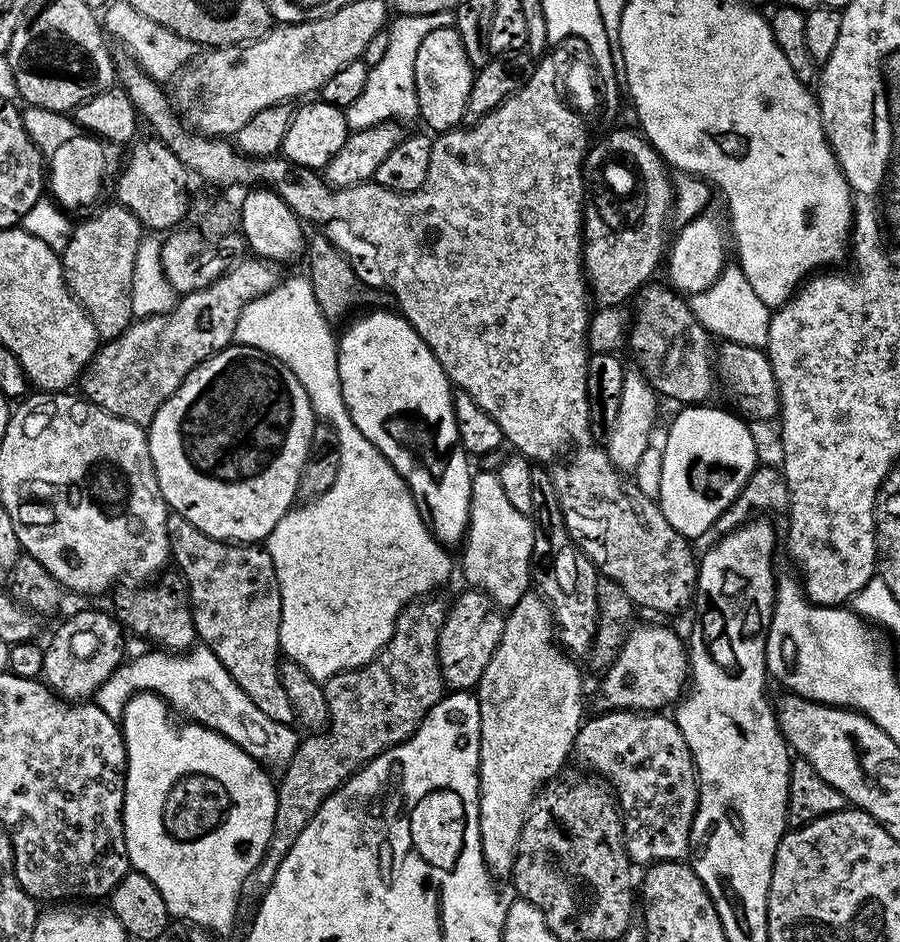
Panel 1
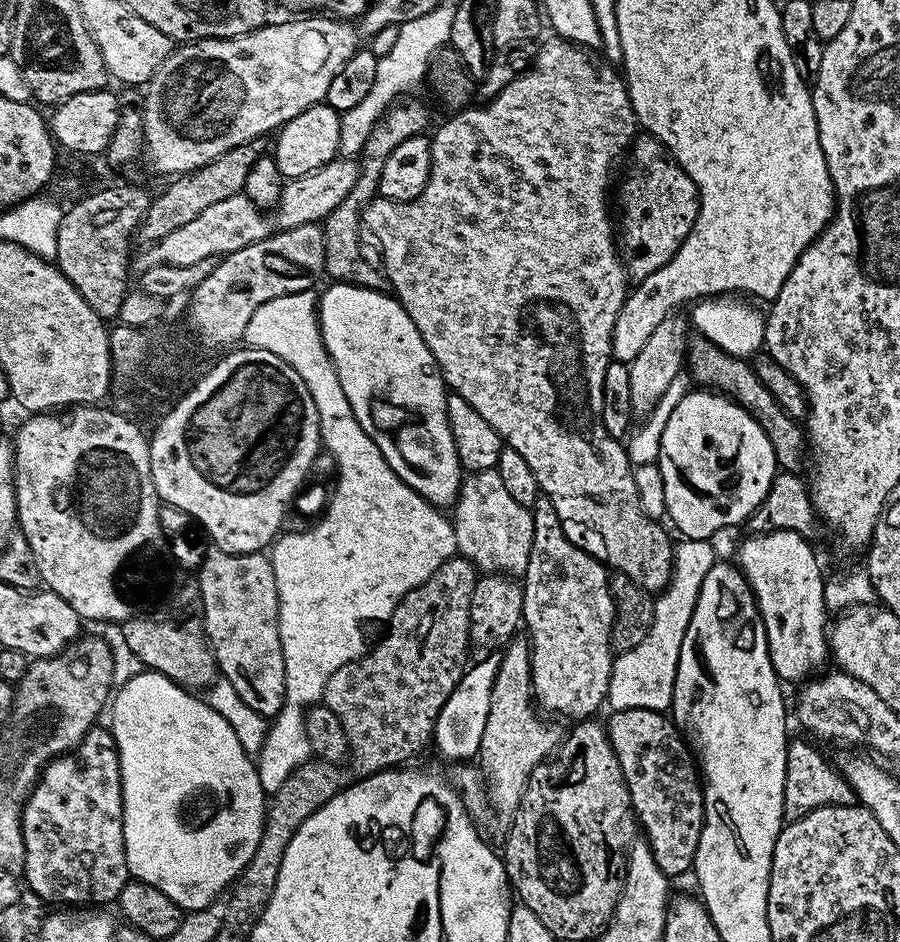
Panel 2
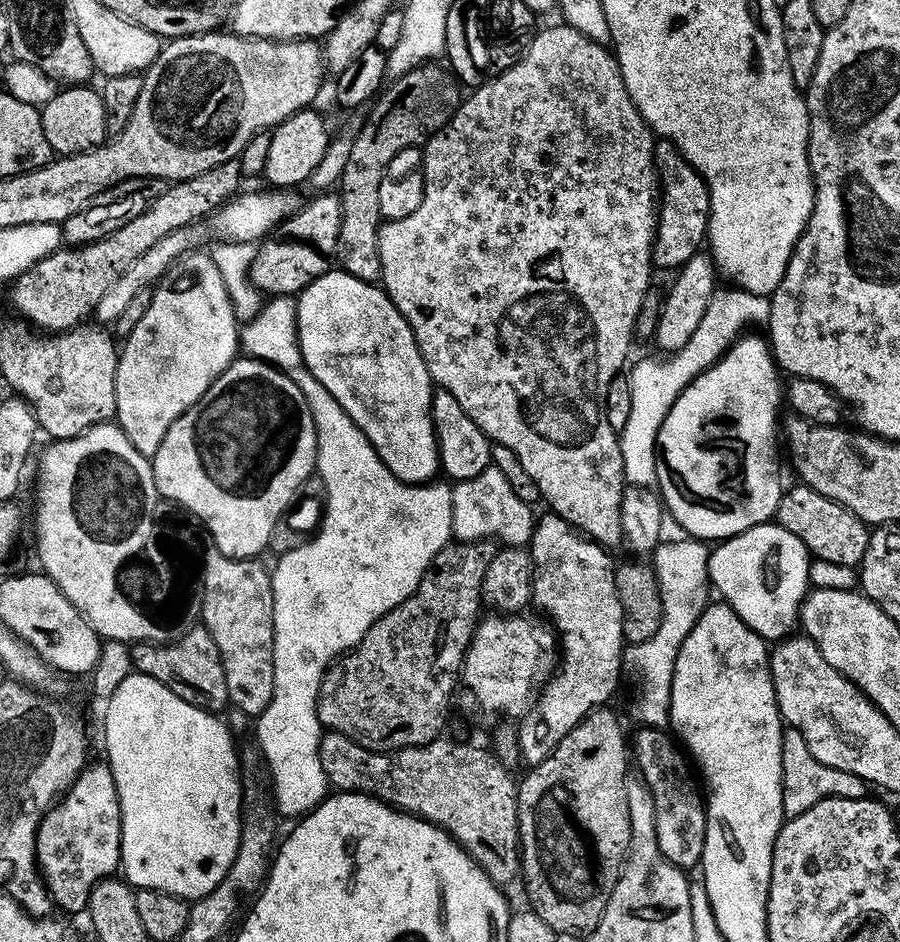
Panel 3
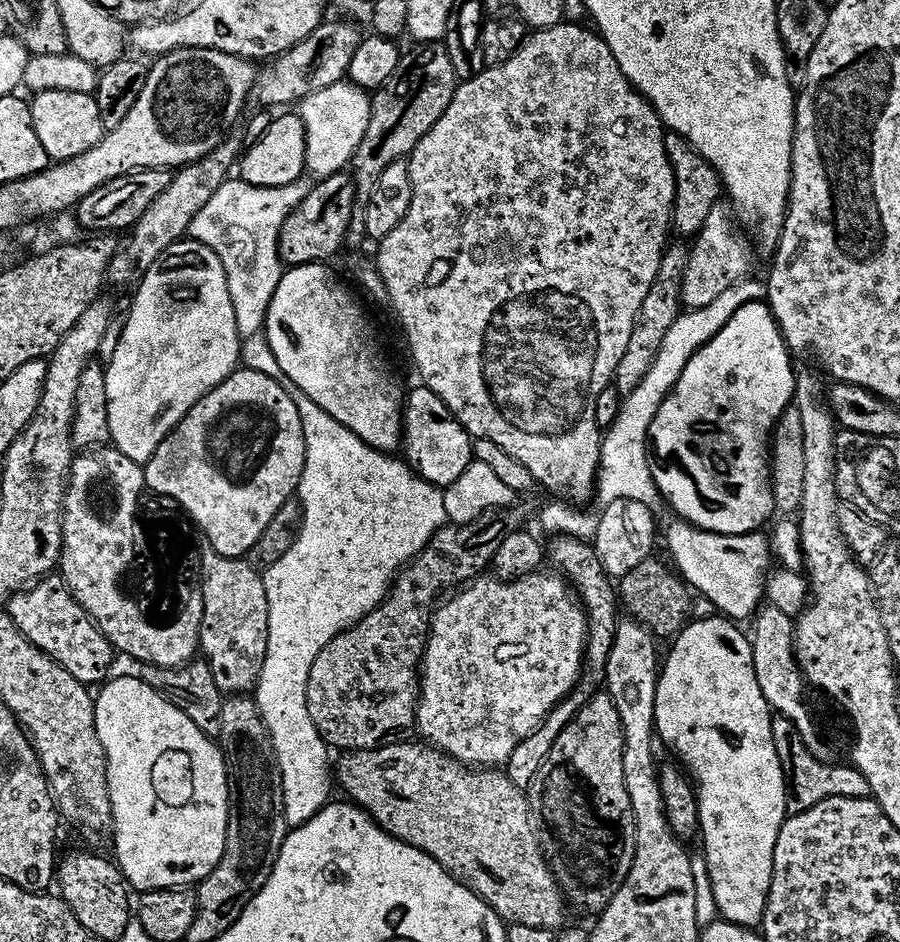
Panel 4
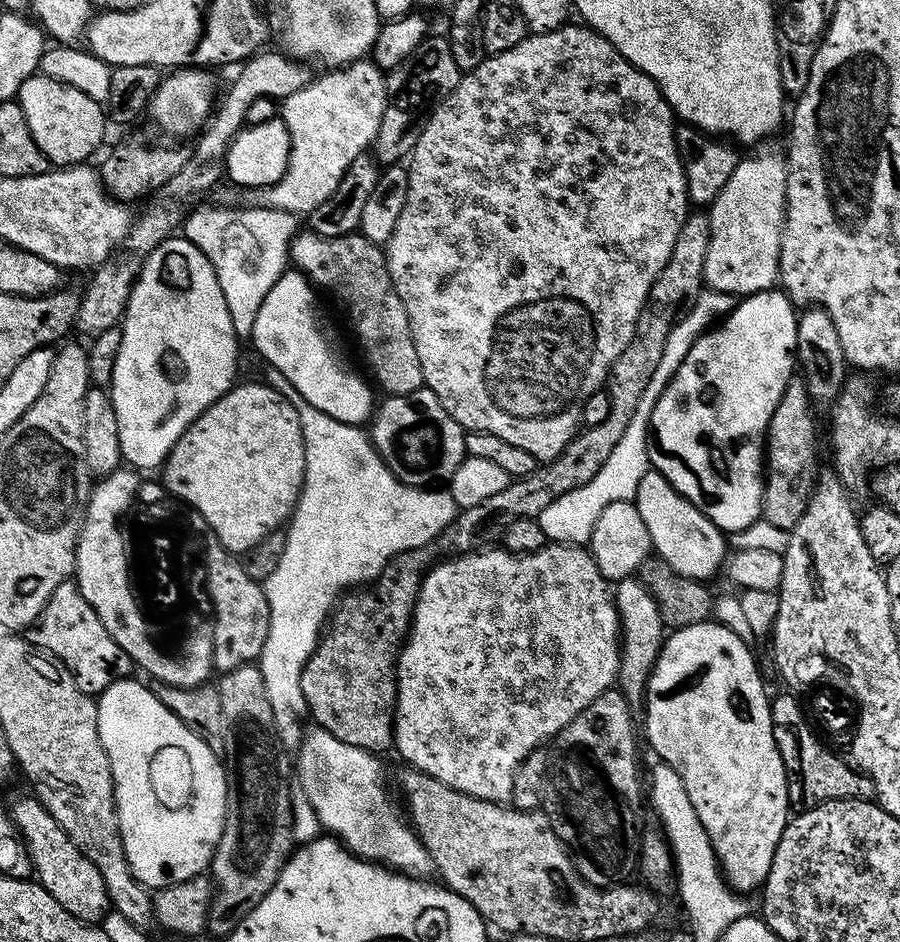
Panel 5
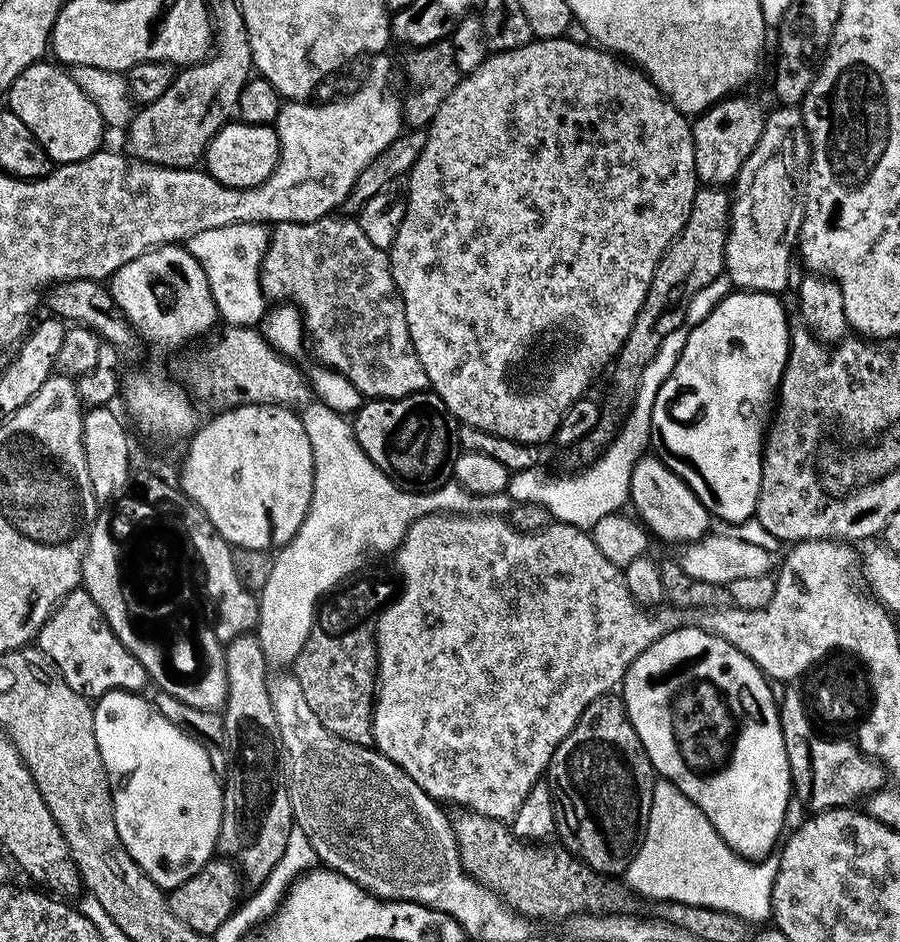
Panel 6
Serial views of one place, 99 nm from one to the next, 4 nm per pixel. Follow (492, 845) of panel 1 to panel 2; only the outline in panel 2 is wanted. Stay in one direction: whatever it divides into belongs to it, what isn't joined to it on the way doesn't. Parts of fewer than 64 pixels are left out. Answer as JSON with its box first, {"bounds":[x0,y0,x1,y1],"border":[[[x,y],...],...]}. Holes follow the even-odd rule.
{"bounds":[478,638,562,818],"border":[[[524,638],[509,640],[502,655],[504,657],[492,680],[492,689],[486,692],[490,714],[486,714],[486,730],[482,730],[478,764],[482,769],[484,787],[488,790],[489,809],[504,818],[510,818],[518,810],[530,774],[555,753],[562,739],[562,732],[536,717],[529,641]]]}

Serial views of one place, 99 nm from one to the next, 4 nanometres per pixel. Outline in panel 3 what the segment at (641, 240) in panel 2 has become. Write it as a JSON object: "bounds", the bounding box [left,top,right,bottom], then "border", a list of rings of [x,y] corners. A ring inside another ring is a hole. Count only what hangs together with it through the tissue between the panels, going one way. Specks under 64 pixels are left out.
{"bounds":[652,140,710,270],"border":[[[656,140],[656,159],[662,195],[658,200],[656,238],[652,241],[652,262],[657,269],[679,270],[686,261],[701,251],[705,243],[710,218],[708,184],[671,140]]]}

